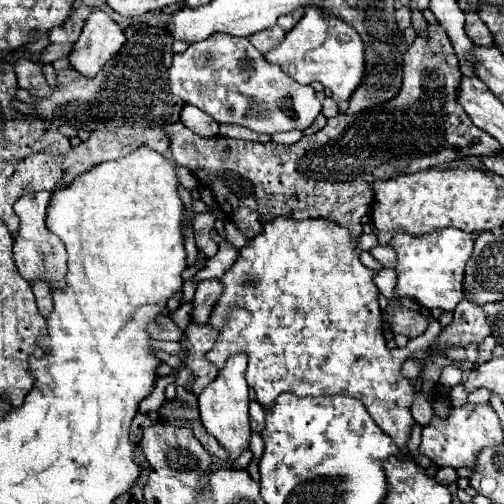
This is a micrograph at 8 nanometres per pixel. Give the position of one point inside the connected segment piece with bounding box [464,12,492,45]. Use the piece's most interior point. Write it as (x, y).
(475, 27)

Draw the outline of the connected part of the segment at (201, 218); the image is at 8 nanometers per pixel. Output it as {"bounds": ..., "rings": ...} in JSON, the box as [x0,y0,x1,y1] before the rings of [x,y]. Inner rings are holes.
{"bounds":[193,208,222,258],"rings":[[[210,208],[207,213],[196,214],[193,219],[195,231],[195,244],[199,252],[203,252],[207,258],[213,258],[219,250],[219,246],[210,237],[210,231],[214,228],[216,220],[221,219],[222,215],[217,208]]]}

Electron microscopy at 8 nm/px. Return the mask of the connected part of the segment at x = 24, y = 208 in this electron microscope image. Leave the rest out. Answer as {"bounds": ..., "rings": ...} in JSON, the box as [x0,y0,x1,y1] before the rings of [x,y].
{"bounds":[13,192,67,288],"rings":[[[37,192],[37,194],[23,196],[15,202],[15,214],[21,216],[21,220],[19,220],[21,228],[19,228],[19,234],[13,244],[13,256],[15,256],[15,266],[17,266],[19,274],[29,284],[33,284],[35,280],[43,280],[51,288],[65,288],[67,284],[63,284],[63,280],[65,280],[65,272],[67,272],[67,252],[65,252],[63,242],[53,232],[49,232],[49,228],[45,224],[49,200],[51,200],[51,192]]]}

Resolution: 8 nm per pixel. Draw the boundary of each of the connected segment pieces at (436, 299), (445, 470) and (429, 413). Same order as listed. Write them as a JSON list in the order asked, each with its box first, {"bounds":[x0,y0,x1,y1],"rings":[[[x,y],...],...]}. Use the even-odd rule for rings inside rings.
[{"bounds":[391,228,473,310],"rings":[[[441,228],[423,236],[395,236],[391,246],[397,252],[397,296],[409,296],[427,310],[455,310],[463,298],[463,268],[473,252],[473,234],[457,228]]]},{"bounds":[435,467,458,486],"rings":[[[441,467],[437,470],[435,479],[440,484],[448,486],[450,483],[455,482],[458,479],[456,469],[451,467]]]},{"bounds":[411,393,434,427],"rings":[[[421,393],[417,394],[411,407],[411,415],[421,427],[427,425],[434,415],[432,402],[426,400]]]}]

